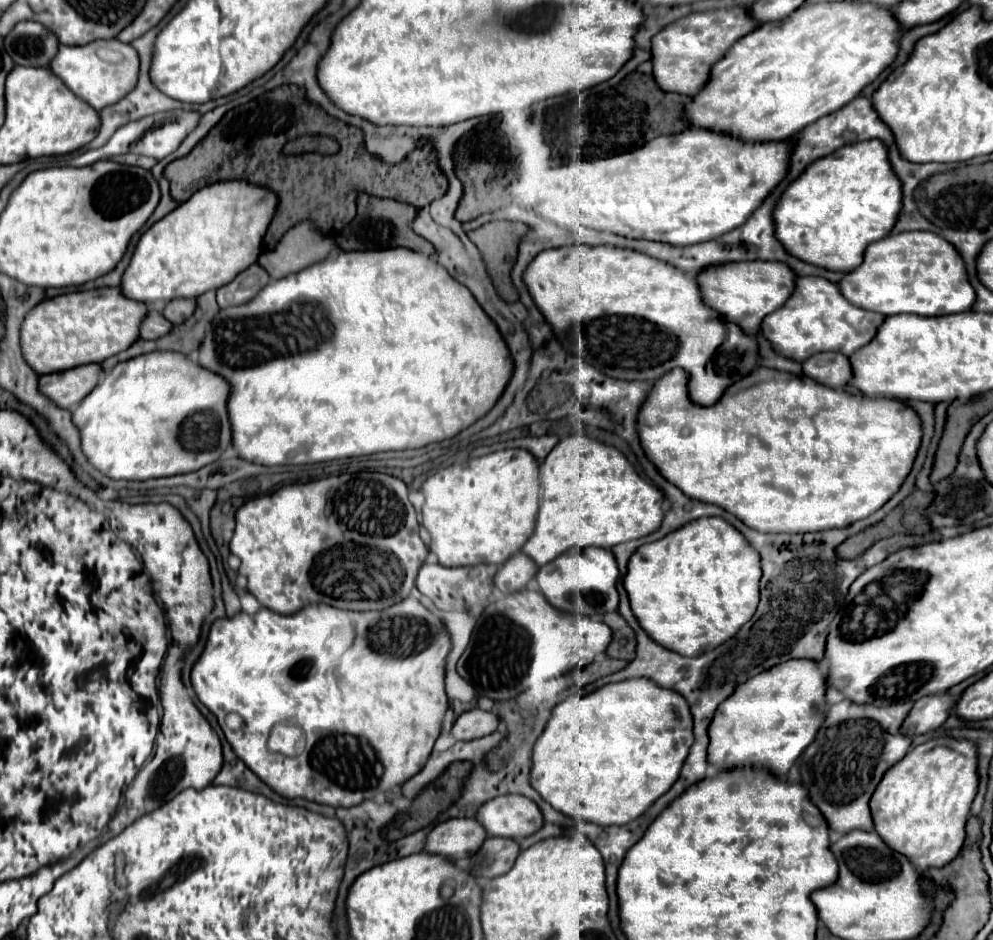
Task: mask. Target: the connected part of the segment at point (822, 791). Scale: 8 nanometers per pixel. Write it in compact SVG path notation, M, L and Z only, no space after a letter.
M851 701L835 703L827 709L825 721L817 731L813 743L799 757L801 785L809 791L811 803L823 813L831 831L845 835L853 829L873 831L873 821L869 813L869 799L879 785L887 769L891 769L909 749L911 739L899 733L899 727L913 705L891 705L887 709L871 709L871 705L851 705Z

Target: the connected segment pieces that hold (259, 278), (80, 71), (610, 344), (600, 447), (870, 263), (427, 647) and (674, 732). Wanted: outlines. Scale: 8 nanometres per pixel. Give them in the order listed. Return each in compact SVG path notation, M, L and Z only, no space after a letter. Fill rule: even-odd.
M255 263L239 273L231 283L217 289L217 303L223 309L239 305L243 301L251 301L251 297L255 297L255 293L259 293L259 289L263 289L263 285L267 285L269 281L271 277L267 275L267 271Z
M109 39L109 41L93 41L81 47L59 45L55 59L51 59L47 67L67 85L67 89L71 89L77 97L81 97L95 111L99 111L123 99L135 87L139 57L131 45Z
M569 245L545 249L523 271L523 283L527 285L533 303L551 325L555 339L565 347L565 351L593 365L607 377L653 383L669 369L681 367L689 375L689 399L697 405L713 405L719 399L719 393L731 385L731 381L743 377L759 363L757 339L743 335L737 325L725 325L717 313L707 309L701 303L699 289L691 273L683 273L673 265L649 255L609 245Z
M571 435L555 445L555 449L541 463L541 505L537 513L537 525L533 535L523 545L523 553L529 555L537 567L553 561L561 553L573 547L603 547L613 549L619 543L641 539L661 527L663 521L663 493L635 473L627 459L613 447L587 439L583 435Z
M931 231L887 235L871 243L865 249L863 263L839 281L839 291L851 305L881 315L915 313L939 317L963 313L975 301L975 291L967 281L965 265L955 247Z
M407 597L405 601L401 601L389 609L383 609L383 611L375 611L375 613L343 611L343 609L335 609L329 605L307 605L301 611L297 611L295 615L279 615L279 613L263 607L253 615L241 611L233 617L217 619L211 625L211 633L205 643L205 649L191 669L191 681L193 681L193 689L199 697L199 701L217 717L219 725L221 725L227 741L231 743L233 751L237 753L237 757L243 759L245 765L253 773L257 773L259 779L265 781L273 791L277 791L279 795L289 797L289 799L303 797L303 799L309 799L315 803L331 805L331 807L353 807L365 799L373 799L375 795L385 793L387 789L391 789L395 785L403 785L407 779L411 779L413 775L417 775L423 769L427 757L431 755L433 743L437 741L437 737L441 733L443 715L449 705L449 699L443 689L445 657L447 657L449 649L451 649L451 639L449 639L447 629L443 627L439 617L433 615L429 609L425 609L415 597ZM285 719L289 719L289 723L293 723L305 731L307 745L299 757L283 757L281 753L273 753L267 749L267 739L269 739L273 725L277 725Z
M647 679L609 683L589 695L571 695L551 711L545 731L531 751L531 787L559 813L595 825L627 825L643 815L677 781L693 741L687 701Z

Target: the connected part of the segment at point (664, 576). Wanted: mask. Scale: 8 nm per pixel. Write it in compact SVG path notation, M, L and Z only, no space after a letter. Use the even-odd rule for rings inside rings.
M701 517L701 519L695 519L695 521L679 527L677 531L671 531L669 535L665 535L663 539L659 539L659 541L655 541L655 543L647 543L647 545L639 547L639 549L631 555L631 559L629 559L627 575L625 575L625 579L623 579L623 587L625 587L627 595L629 595L633 615L637 617L639 625L645 629L645 633L647 633L655 643L659 643L661 647L665 647L665 649L669 649L669 651L675 651L675 653L679 653L679 655L683 655L683 657L699 657L699 655L707 653L709 649L719 647L721 643L725 643L727 639L731 639L731 637L739 631L739 627L753 617L753 613L755 613L755 609L757 609L757 603L759 603L759 579L761 579L759 553L755 553L755 549L749 547L749 543L745 541L745 537L743 537L733 525L729 525L729 523L727 523L725 519L721 519L721 517Z

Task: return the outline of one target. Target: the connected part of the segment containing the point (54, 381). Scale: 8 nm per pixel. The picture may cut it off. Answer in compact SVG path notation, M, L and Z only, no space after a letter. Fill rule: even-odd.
M91 363L83 367L75 367L61 373L41 375L39 377L39 391L51 399L57 407L69 409L71 405L77 405L95 385L99 379L101 367Z

